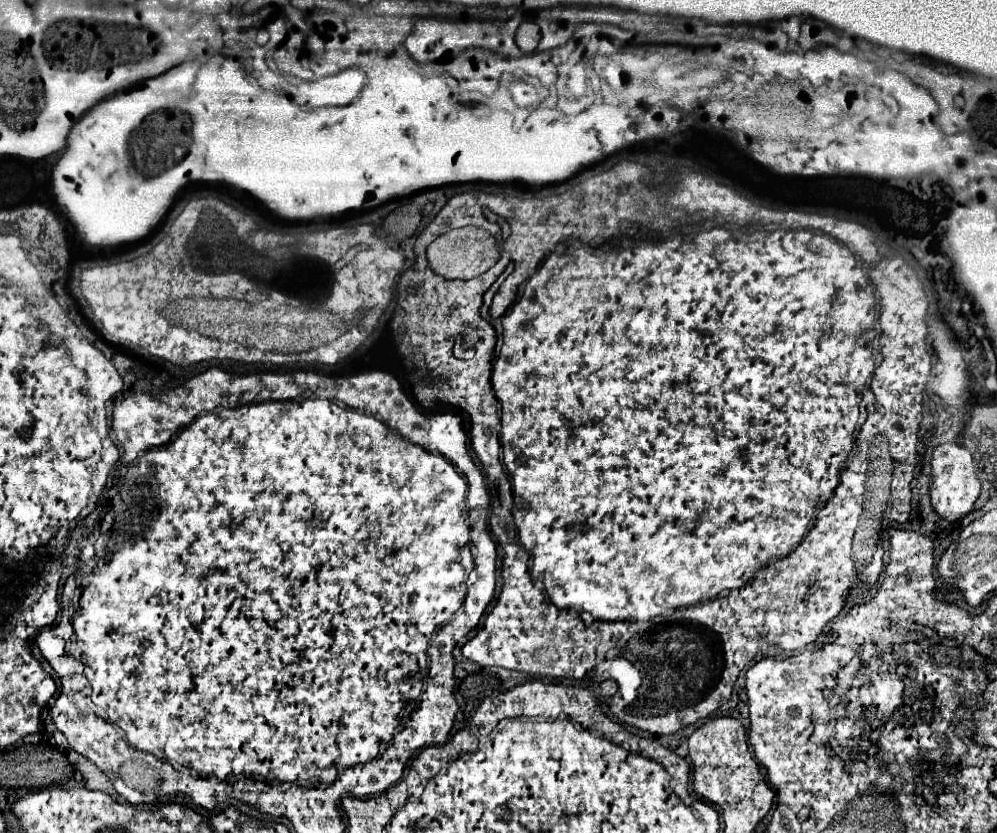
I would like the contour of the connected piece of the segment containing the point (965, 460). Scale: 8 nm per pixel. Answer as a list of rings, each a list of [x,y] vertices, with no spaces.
[[[945,443],[935,447],[933,459],[931,459],[931,477],[933,477],[933,483],[929,489],[929,497],[931,497],[933,511],[947,521],[963,519],[973,509],[973,503],[977,501],[979,489],[981,489],[981,481],[973,467],[971,453],[957,443]]]

